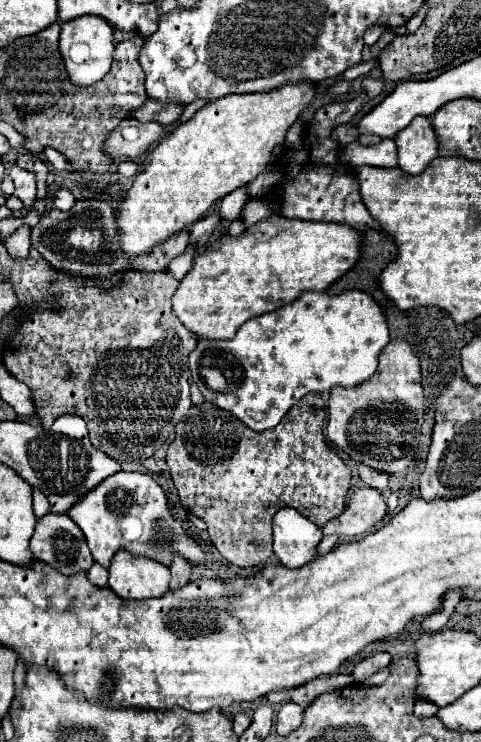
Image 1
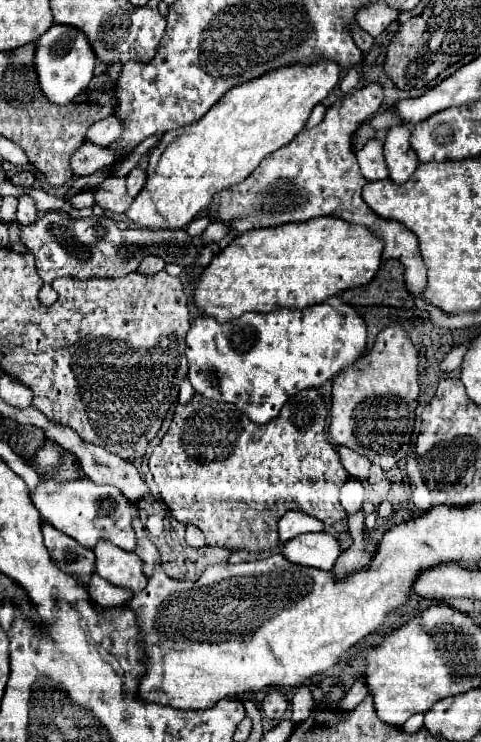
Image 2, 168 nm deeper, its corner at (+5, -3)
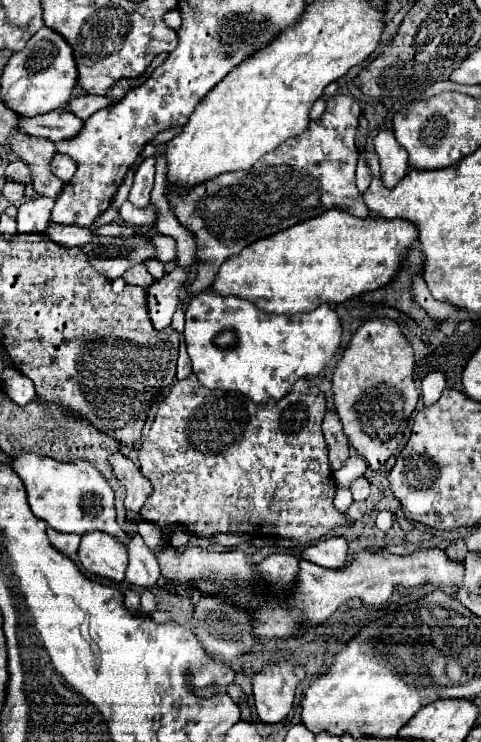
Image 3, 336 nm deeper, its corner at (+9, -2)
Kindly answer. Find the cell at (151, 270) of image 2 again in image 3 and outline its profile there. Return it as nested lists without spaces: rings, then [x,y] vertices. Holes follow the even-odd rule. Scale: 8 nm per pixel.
[[[137,264],[135,268],[129,268],[125,274],[123,274],[123,280],[127,284],[133,284],[133,286],[147,286],[153,282],[151,274],[147,272],[145,264]]]

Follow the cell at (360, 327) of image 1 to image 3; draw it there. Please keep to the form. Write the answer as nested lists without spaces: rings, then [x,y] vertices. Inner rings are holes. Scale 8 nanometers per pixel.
[[[207,290],[189,302],[183,336],[193,364],[193,374],[203,386],[237,390],[251,400],[267,402],[283,398],[299,378],[317,376],[325,368],[341,344],[341,322],[327,304],[321,304],[307,314],[267,314],[243,298],[221,296],[215,290]]]

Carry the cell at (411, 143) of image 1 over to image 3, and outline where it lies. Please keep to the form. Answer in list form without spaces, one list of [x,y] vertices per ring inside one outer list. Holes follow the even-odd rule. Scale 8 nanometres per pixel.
[[[383,130],[373,138],[375,152],[381,162],[381,180],[385,188],[395,188],[397,182],[407,174],[407,152],[395,140],[391,130]]]

